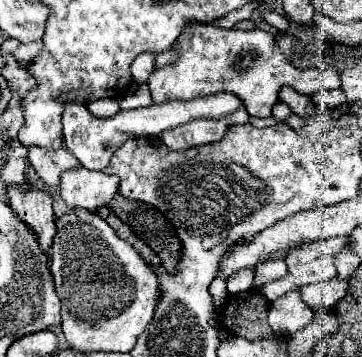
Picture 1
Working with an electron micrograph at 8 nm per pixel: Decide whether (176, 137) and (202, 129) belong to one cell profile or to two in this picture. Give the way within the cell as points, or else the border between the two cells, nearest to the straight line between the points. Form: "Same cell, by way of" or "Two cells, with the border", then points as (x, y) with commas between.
Same cell, by way of (176, 134)

